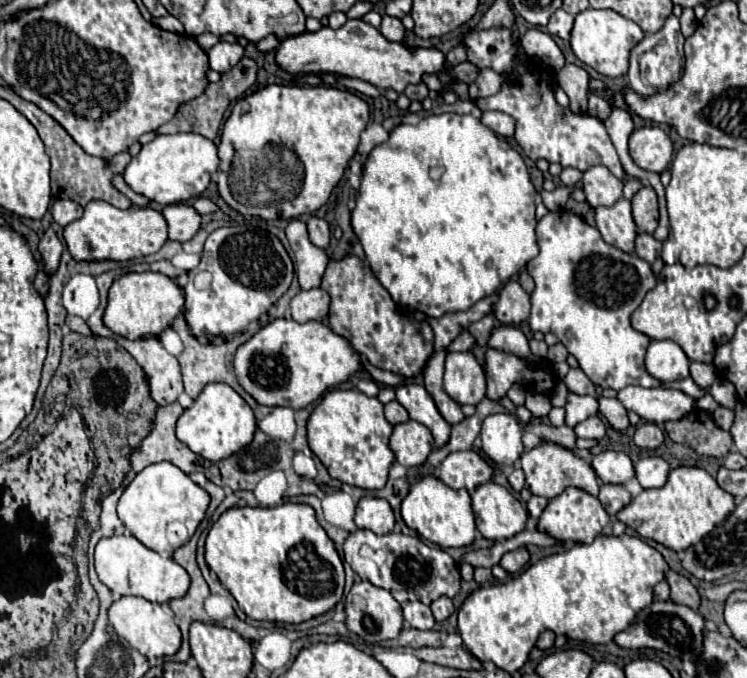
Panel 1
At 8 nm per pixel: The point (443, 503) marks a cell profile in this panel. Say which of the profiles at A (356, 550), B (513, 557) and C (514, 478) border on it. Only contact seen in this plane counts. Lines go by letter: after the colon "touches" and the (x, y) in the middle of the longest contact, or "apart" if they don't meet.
A: touches (430, 543)
B: apart
C: apart

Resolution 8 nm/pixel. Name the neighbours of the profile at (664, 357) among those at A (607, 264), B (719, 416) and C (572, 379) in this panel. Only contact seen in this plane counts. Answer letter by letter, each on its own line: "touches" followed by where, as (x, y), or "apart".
A: touches (645, 365)
B: apart
C: apart

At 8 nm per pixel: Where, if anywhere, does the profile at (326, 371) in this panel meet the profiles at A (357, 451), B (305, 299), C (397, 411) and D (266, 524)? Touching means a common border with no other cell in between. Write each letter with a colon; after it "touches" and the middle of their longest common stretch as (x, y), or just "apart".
A: touches (328, 389)
B: touches (303, 322)
C: apart
D: apart

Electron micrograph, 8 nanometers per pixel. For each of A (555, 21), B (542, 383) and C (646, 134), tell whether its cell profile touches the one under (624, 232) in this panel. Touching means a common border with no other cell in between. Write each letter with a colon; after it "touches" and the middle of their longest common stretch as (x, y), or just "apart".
A: apart
B: apart
C: apart

